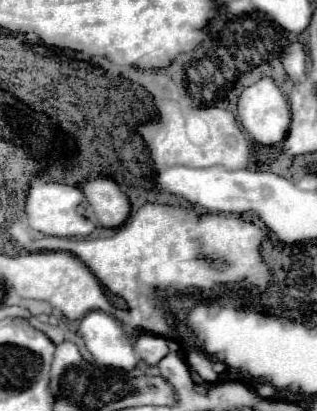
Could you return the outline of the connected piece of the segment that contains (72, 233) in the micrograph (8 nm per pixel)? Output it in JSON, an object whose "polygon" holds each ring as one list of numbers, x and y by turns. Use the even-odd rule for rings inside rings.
{"polygon":[[32,181,32,187,26,199,26,215,28,215,30,227,52,237,88,237,94,231,94,223,78,213,80,197,84,197,84,193,78,187]]}

